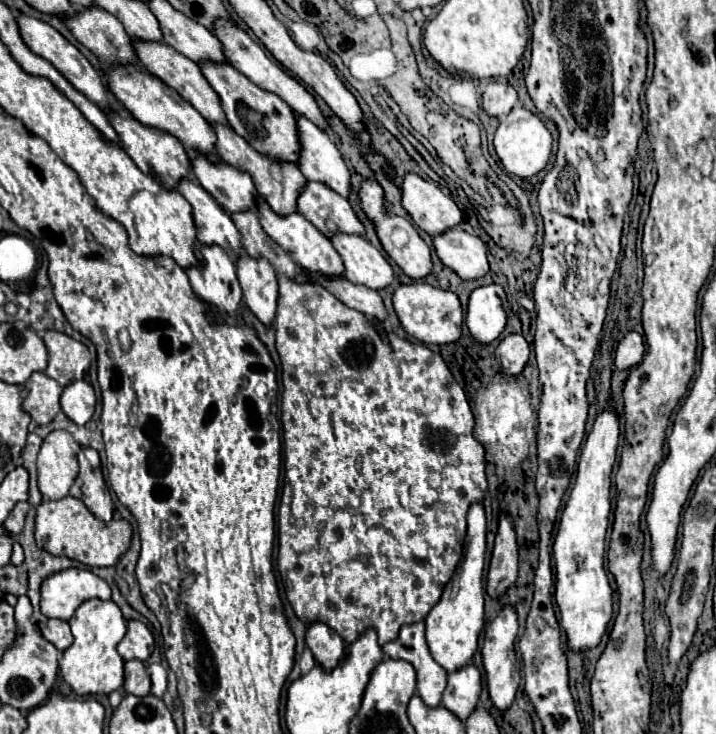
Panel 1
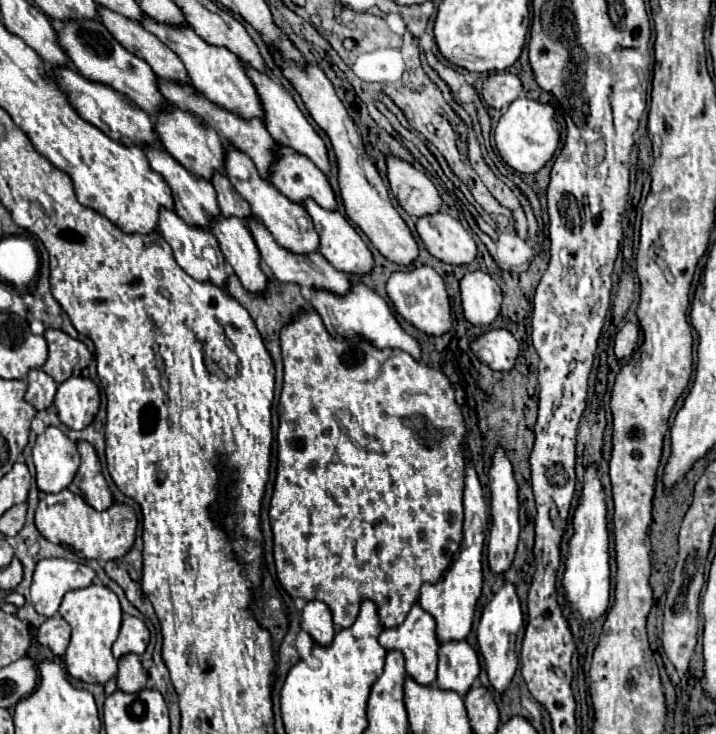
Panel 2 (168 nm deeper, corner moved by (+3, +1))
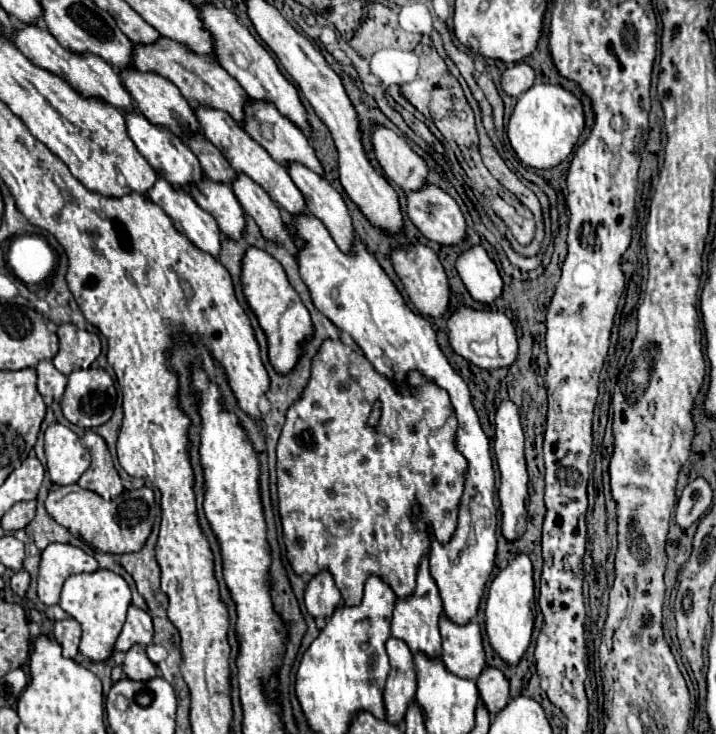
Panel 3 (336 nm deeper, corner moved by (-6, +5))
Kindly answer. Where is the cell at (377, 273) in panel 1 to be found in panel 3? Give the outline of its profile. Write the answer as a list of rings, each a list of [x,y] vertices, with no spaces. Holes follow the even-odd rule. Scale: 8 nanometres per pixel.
[[[289,164],[289,176],[303,192],[309,214],[325,224],[341,252],[351,254],[357,234],[341,194],[325,178],[307,170],[303,164]]]

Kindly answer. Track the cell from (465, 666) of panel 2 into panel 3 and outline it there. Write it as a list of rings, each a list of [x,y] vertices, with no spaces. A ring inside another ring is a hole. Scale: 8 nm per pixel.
[[[441,616],[439,628],[443,636],[441,660],[445,668],[459,678],[479,678],[479,674],[485,670],[485,650],[479,626],[475,622],[457,626]]]

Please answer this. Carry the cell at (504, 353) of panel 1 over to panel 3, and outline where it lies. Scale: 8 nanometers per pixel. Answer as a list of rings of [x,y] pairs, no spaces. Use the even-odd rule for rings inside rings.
[[[459,308],[447,318],[449,328],[449,342],[453,350],[473,362],[479,368],[509,368],[517,358],[517,336],[513,322],[501,312],[487,312],[487,310],[471,310]]]

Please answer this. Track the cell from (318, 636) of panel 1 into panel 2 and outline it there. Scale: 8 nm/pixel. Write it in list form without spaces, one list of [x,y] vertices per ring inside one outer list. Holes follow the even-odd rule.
[[[310,600],[306,602],[300,618],[300,626],[304,632],[308,632],[314,642],[326,646],[334,638],[334,622],[332,622],[332,612],[330,608],[320,602],[320,600]]]

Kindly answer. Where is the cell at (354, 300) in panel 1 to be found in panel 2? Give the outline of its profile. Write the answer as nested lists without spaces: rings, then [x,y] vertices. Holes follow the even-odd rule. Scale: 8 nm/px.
[[[254,216],[254,222],[250,222],[248,226],[262,262],[270,268],[270,272],[280,280],[280,282],[294,282],[298,286],[306,286],[306,288],[324,288],[324,290],[332,290],[336,294],[346,294],[348,292],[348,278],[346,274],[334,270],[334,266],[330,266],[330,262],[326,262],[326,258],[320,252],[310,252],[310,254],[294,254],[282,246],[278,246],[278,242],[274,240],[274,236],[268,232],[268,228]]]

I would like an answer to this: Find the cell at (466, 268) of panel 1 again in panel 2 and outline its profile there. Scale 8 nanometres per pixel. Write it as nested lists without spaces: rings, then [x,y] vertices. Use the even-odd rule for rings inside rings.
[[[438,212],[416,218],[416,232],[426,250],[446,264],[470,264],[476,258],[472,234],[450,214]]]

